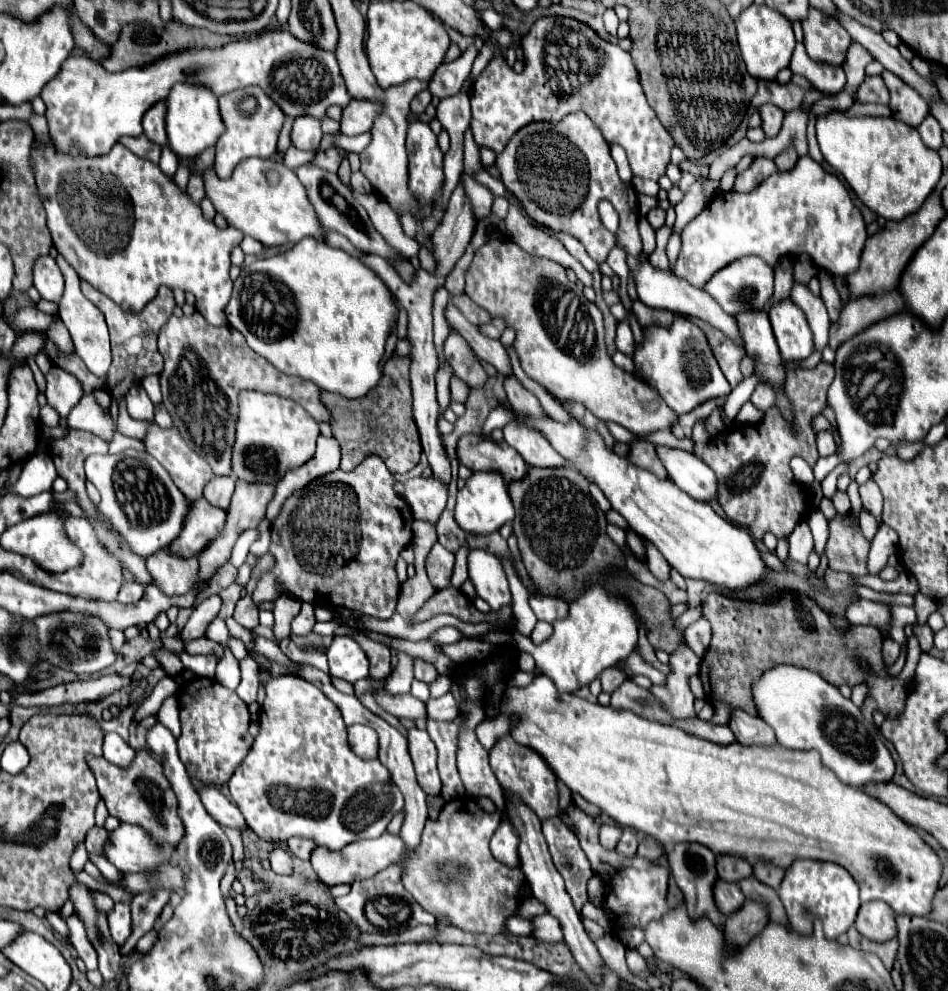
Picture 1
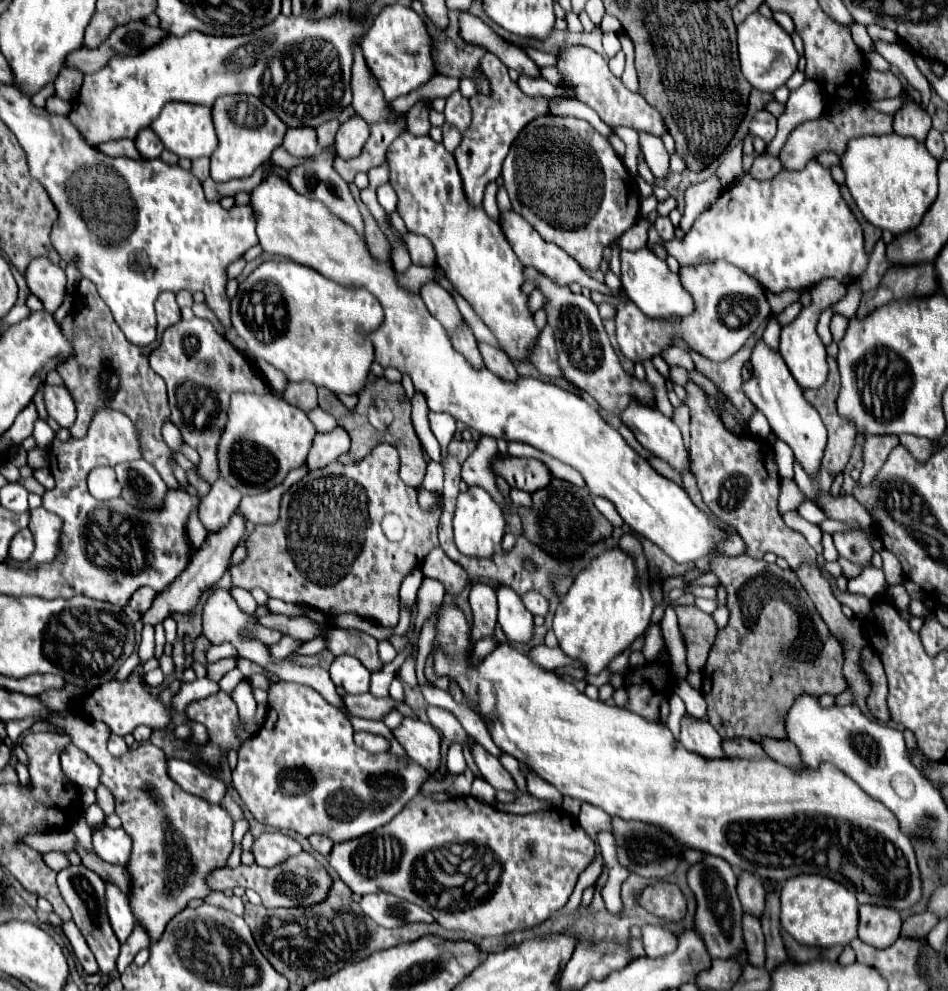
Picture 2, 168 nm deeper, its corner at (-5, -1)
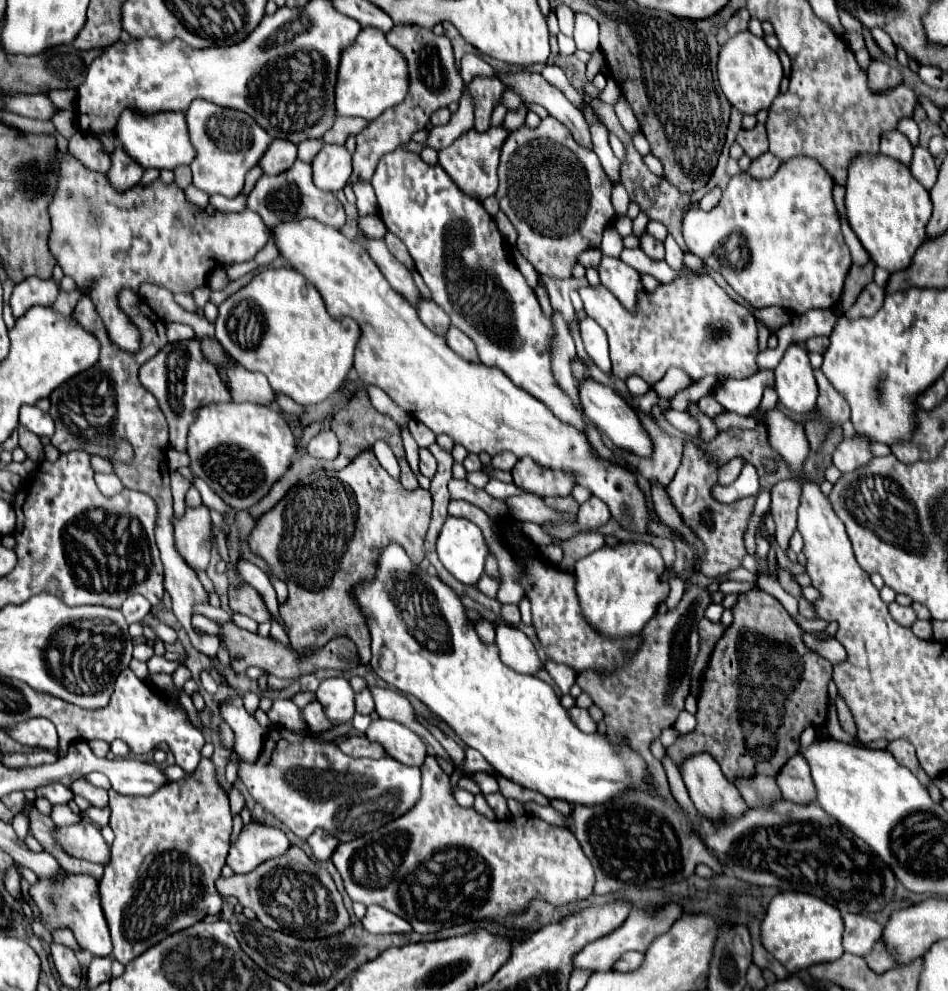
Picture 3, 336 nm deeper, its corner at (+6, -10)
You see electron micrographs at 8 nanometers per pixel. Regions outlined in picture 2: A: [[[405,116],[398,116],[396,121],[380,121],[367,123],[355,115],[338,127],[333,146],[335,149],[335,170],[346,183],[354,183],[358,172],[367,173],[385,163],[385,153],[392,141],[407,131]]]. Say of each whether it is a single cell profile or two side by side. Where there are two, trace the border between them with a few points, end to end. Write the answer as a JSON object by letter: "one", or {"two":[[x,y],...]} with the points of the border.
{"A":{"two":[[369,123],[369,134],[359,154],[345,161],[338,161]]}}

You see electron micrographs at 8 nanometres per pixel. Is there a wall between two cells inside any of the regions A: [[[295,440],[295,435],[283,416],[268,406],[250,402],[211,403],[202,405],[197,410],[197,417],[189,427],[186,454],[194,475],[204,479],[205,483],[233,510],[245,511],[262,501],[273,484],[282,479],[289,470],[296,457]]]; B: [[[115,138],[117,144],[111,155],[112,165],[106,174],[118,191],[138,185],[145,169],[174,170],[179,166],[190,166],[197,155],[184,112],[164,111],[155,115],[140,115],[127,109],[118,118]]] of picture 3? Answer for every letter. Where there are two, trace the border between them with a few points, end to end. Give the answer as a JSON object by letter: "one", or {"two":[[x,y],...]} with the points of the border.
{"A":"one","B":{"two":[[117,143],[130,156],[144,169]]}}

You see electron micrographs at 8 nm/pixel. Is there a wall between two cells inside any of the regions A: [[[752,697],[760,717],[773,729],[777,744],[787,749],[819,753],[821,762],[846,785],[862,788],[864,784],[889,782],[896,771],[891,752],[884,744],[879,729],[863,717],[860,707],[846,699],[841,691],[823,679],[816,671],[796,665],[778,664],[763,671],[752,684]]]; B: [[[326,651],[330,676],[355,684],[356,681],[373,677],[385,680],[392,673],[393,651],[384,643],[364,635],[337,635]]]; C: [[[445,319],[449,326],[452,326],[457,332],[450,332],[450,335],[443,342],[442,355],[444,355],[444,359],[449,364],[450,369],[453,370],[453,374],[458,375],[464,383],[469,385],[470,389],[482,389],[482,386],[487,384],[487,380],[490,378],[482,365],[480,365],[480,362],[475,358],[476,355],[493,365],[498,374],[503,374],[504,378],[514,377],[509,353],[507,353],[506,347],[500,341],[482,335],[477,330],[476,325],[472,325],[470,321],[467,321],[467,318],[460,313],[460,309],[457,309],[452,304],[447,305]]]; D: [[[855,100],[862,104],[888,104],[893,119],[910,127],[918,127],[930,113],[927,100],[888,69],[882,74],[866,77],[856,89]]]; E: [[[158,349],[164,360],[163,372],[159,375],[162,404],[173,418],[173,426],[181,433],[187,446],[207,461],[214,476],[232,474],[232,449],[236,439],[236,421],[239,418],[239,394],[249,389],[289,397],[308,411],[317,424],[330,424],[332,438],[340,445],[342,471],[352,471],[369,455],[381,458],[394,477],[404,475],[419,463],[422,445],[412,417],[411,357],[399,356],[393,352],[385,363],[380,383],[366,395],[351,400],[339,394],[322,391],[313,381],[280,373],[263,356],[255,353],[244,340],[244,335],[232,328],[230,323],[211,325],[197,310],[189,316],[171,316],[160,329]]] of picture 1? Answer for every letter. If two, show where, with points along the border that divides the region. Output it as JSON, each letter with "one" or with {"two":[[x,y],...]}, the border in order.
{"A":"one","B":{"two":[[351,638],[356,641],[366,655],[369,663],[369,675]]},"C":{"two":[[457,331],[467,342],[476,354]]},"D":{"two":[[882,74],[882,81],[889,93],[888,103]]},"E":{"two":[[322,391],[320,399],[331,415],[331,423]]}}

